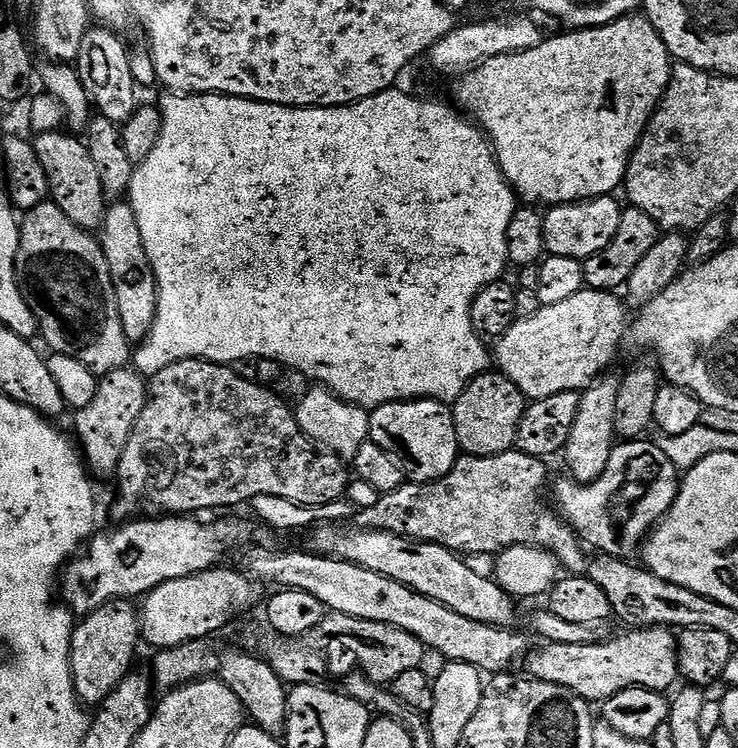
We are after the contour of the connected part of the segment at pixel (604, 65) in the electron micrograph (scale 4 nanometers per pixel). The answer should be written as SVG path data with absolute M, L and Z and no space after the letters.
M629 14L620 20L615 20L612 24L603 24L597 28L564 30L561 33L561 36L552 36L549 40L548 37L541 39L540 44L530 50L500 54L490 58L471 68L469 72L463 73L455 81L455 84L457 83L455 103L479 125L484 135L488 137L505 180L517 197L528 206L579 204L581 200L613 195L623 185L624 175L628 169L628 159L632 157L636 143L642 138L644 128L652 113L655 112L657 104L664 97L664 91L674 67L668 55L668 47L662 42L658 30L654 30L648 17L643 14Z

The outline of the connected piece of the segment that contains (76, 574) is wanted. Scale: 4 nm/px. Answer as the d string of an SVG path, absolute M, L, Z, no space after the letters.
M164 514L159 518L148 518L152 520L140 519L144 518L121 523L124 525L112 533L97 531L82 551L64 565L58 592L64 595L63 603L77 617L83 618L111 600L140 598L162 582L217 567L227 548L239 549L247 545L252 536L244 520L216 520L213 524L203 524L192 514Z

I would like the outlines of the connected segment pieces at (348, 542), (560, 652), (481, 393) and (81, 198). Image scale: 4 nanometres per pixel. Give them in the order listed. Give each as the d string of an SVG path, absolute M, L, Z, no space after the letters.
M340 526L335 532L324 528L317 534L311 547L317 553L335 556L337 560L354 562L374 570L374 574L386 574L394 582L410 586L418 594L462 614L462 618L474 618L474 622L486 622L499 628L512 628L516 620L517 601L491 575L483 576L467 564L463 555L451 552L441 544L428 544L424 540L409 540L393 532L378 532L359 526Z
M671 627L632 628L631 630L624 630L621 636L614 636L605 638L598 644L545 643L540 646L544 648L533 647L526 656L526 661L528 660L527 675L534 680L554 682L558 686L568 688L574 694L578 694L582 699L589 702L595 702L595 700L603 702L627 688L648 688L652 692L667 693L668 687L680 676L680 653L678 651L678 640L673 629Z
M489 370L475 376L462 390L462 394L451 405L454 430L460 443L460 451L465 456L493 456L511 452L516 446L518 422L528 408L529 401L510 382L510 378L499 370Z
M68 130L39 133L34 140L36 153L38 162L42 162L42 167L46 169L51 203L56 204L58 210L62 210L62 214L74 222L74 226L96 230L104 220L106 197L98 178L98 170L94 167L94 158L90 158L88 145L76 136L79 135Z

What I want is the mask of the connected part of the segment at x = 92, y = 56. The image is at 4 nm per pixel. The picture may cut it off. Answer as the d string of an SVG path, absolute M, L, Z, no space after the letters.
M107 26L89 27L82 38L82 50L74 64L92 100L93 109L99 115L110 118L110 122L122 126L137 110L138 87L130 72L130 50L116 36L119 35Z

